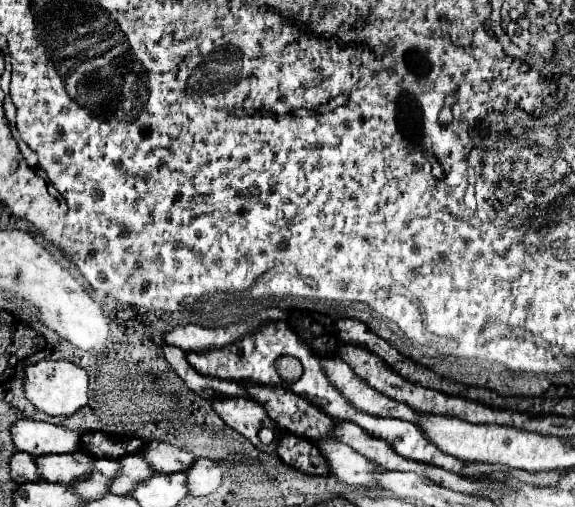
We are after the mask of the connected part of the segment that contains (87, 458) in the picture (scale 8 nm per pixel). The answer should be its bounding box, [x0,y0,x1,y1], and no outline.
[36,453,94,485]

